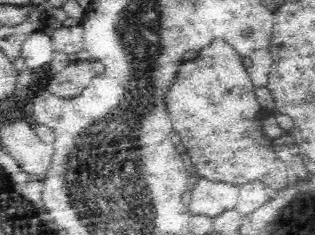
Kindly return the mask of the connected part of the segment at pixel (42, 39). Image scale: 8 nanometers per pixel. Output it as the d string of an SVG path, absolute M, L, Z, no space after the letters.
M35 29L34 31L29 32L23 40L20 56L25 59L25 64L29 68L33 68L35 71L43 71L48 65L53 61L54 58L54 49L52 46L51 33L46 29Z

